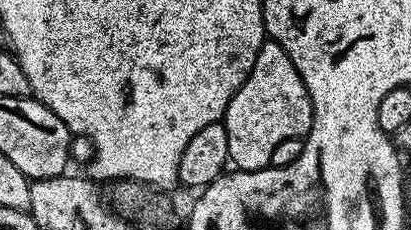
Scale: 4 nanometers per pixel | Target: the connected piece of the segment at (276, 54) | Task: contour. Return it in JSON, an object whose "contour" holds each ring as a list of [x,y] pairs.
{"contour":[[[270,39],[262,44],[255,66],[251,66],[251,74],[247,74],[243,86],[239,86],[227,106],[223,123],[227,130],[227,150],[232,167],[242,172],[268,169],[275,146],[287,139],[302,139],[309,135],[313,125],[313,103],[307,94],[307,86],[303,86],[303,78],[299,78],[299,70],[295,70],[295,62],[287,58],[287,50],[283,50],[283,46]]]}

